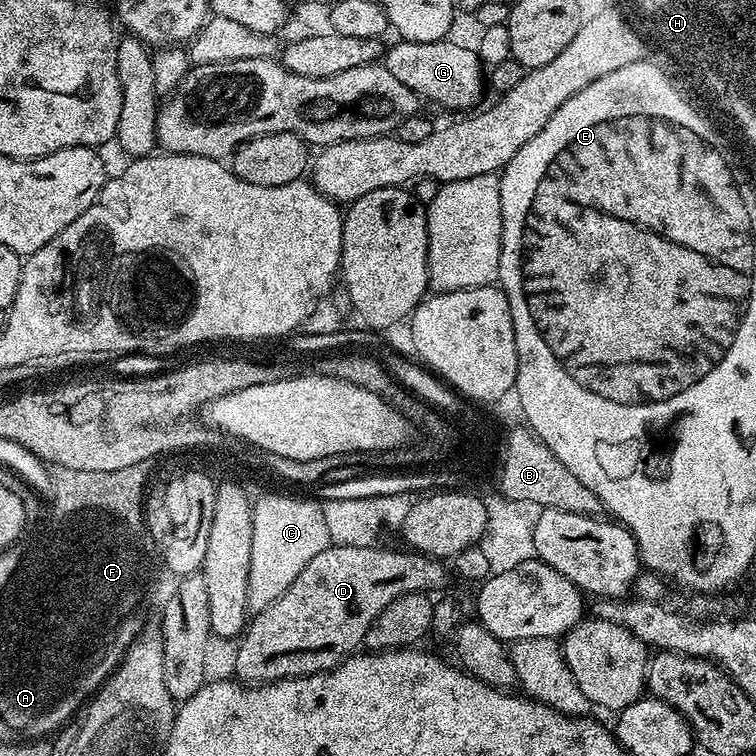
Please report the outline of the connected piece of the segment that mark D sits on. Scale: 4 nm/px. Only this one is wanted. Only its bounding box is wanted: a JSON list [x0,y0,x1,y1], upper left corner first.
[235,545,448,686]

